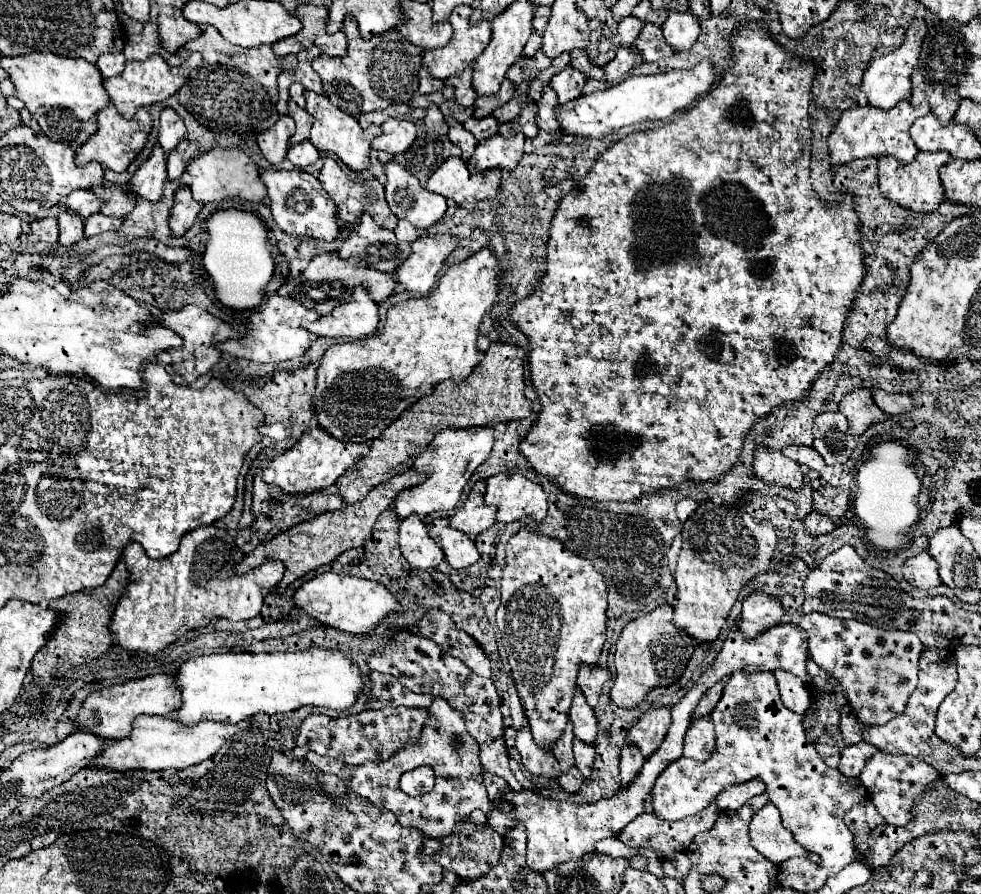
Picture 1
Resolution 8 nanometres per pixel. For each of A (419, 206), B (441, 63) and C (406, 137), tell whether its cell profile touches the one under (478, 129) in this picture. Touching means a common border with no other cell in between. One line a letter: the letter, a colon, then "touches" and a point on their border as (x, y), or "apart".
A: apart
B: apart
C: apart

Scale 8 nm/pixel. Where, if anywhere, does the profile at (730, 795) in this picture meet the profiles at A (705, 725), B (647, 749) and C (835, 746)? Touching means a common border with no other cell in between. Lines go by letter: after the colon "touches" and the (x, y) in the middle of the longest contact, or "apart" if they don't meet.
A: apart
B: apart
C: apart

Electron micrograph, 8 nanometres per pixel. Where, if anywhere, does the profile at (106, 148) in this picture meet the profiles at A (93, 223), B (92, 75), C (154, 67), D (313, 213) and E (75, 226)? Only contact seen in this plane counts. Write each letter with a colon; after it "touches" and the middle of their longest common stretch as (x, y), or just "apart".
A: apart
B: touches (96, 126)
C: touches (125, 117)
D: apart
E: apart

